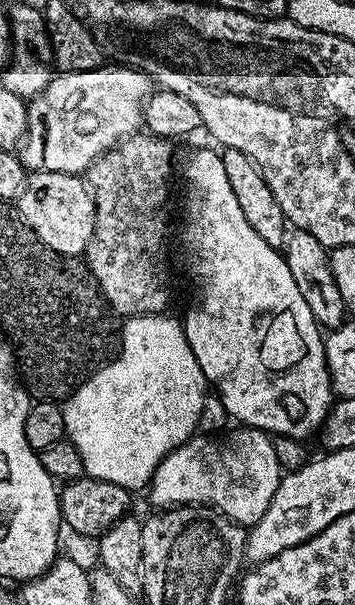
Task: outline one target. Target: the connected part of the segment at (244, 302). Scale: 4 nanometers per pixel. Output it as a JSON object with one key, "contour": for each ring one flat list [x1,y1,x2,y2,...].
{"contour":[[214,148,199,149,187,157,183,165,183,234,179,241,187,252,187,273,195,284,195,302,187,309,187,314,182,314,181,320,185,339,193,351,195,362,201,363,201,371,205,375,208,386,224,404,228,418,239,420,238,424,243,427,262,429,268,435,279,434,296,439,306,439,310,433,318,434,323,427,323,420,327,418,327,412,333,404,333,390,331,387,331,376,327,370,327,356,325,355,325,337,321,332,321,326,315,320,313,311,309,311,309,303,301,296,301,290,297,288,297,282,293,274,289,272,289,263,283,257,282,252,276,246,265,243,257,231,253,231,249,219,241,212,237,204,237,195,233,195,233,186,229,184,229,175,225,175,225,163,222,156]]}

